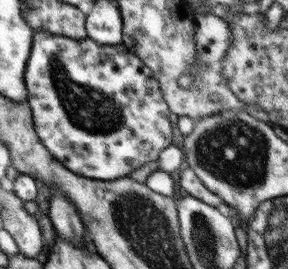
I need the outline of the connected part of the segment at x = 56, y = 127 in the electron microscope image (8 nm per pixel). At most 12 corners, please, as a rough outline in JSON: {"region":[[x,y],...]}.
{"region":[[36,31],[25,83],[45,147],[107,182],[173,141],[123,42]]}

